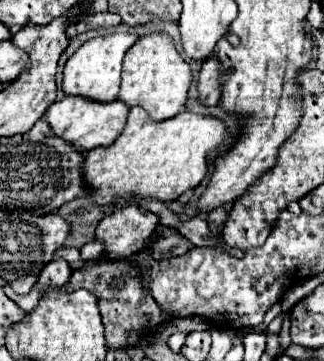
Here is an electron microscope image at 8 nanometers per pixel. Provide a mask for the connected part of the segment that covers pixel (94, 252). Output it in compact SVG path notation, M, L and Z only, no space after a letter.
M98 240L88 242L88 244L82 246L82 250L80 250L80 258L82 258L84 262L94 260L94 258L98 258L100 254L102 254L102 242L98 242Z

